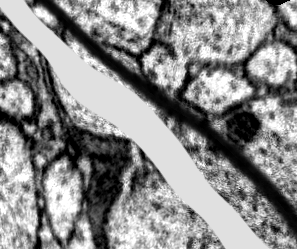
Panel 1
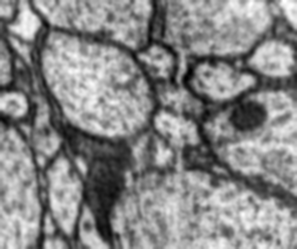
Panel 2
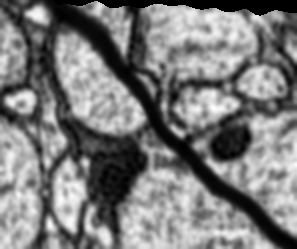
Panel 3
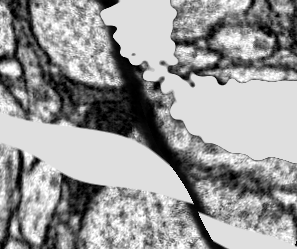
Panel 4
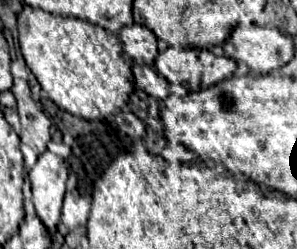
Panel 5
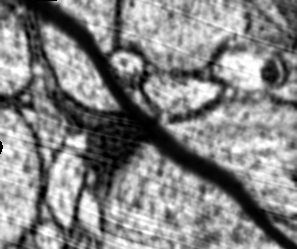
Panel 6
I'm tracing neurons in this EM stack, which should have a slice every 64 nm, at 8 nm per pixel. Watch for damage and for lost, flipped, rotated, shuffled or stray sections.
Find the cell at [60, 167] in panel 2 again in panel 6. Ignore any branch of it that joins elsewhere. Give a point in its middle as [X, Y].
[66, 177]

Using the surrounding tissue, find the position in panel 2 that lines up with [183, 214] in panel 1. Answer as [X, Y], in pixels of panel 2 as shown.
[178, 220]

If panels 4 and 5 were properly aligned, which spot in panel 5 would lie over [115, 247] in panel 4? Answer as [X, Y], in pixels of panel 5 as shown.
[124, 247]

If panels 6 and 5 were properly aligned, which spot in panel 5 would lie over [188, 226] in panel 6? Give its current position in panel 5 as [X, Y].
[169, 229]

